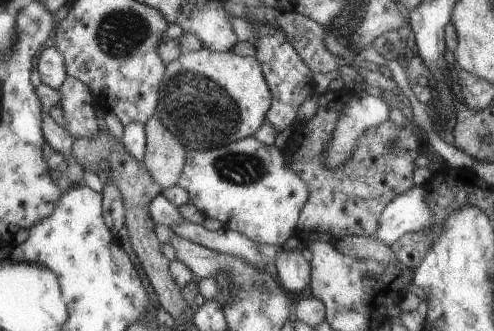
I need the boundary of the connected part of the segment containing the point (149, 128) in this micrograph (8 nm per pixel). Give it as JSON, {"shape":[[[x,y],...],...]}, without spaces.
{"shape":[[[155,113],[144,123],[144,132],[146,135],[146,146],[142,162],[147,168],[149,175],[160,185],[162,193],[168,192],[181,173],[187,149],[183,147],[182,143],[179,143],[177,138],[172,137]]]}

